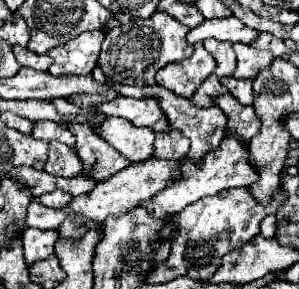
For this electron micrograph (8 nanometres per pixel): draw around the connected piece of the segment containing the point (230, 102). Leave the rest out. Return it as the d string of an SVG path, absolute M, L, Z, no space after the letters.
M221 94L215 100L215 106L219 106L227 116L227 130L235 138L253 138L259 132L257 126L257 114L253 106L241 106L231 94Z

